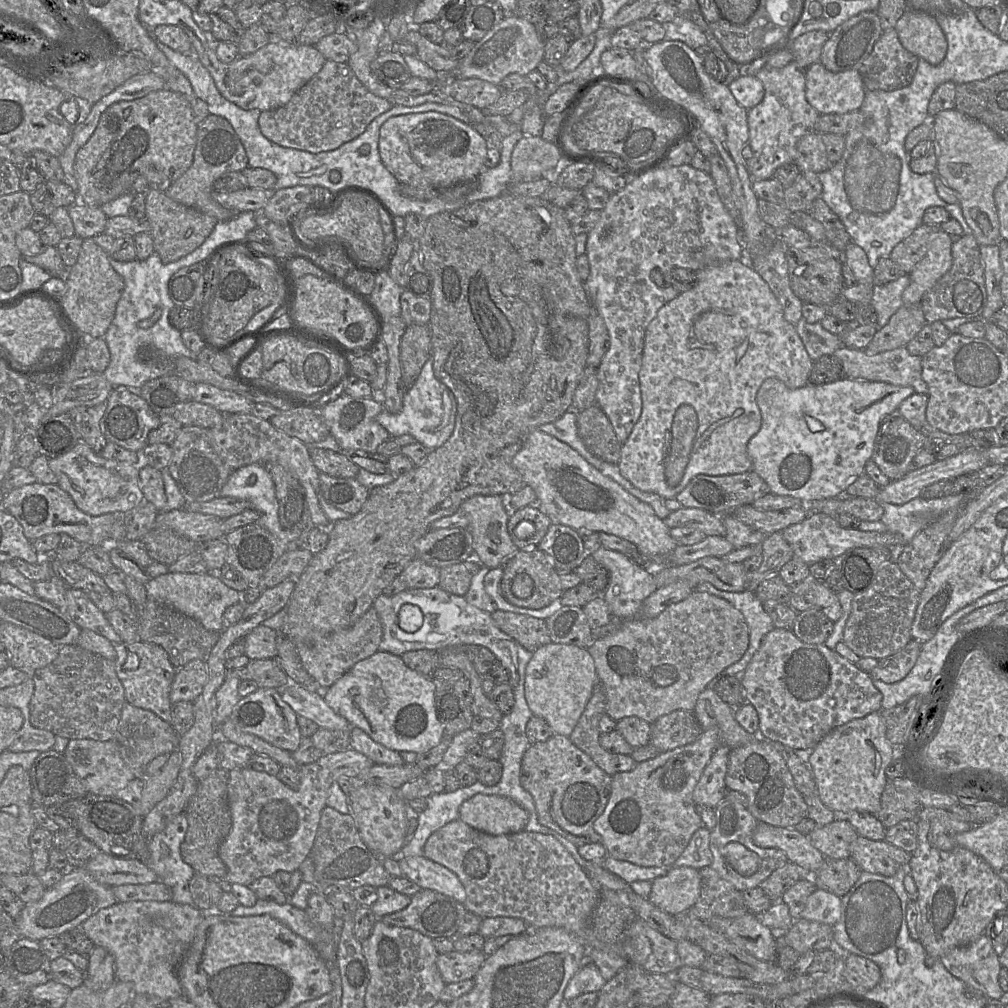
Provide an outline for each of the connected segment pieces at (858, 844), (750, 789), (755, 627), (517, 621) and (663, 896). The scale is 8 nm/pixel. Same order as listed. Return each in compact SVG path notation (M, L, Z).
M858 836L850 845L850 858L862 869L873 874L891 877L899 869L907 869L911 854L885 840Z
M758 738L749 744L732 749L725 785L727 790L738 791L747 797L747 809L759 823L794 828L807 816L807 805L795 786L786 761L769 741L773 740Z
M707 582L702 583L694 591L707 592L725 599L743 614L749 627L749 646L747 651L739 661L727 667L719 676L708 683L707 687L714 690L720 680L720 676L740 677L744 673L754 654L759 649L764 636L775 627L755 592L722 591Z
M496 609L491 613L496 626L530 652L551 642L546 620Z
M672 866L651 885L648 900L667 914L677 916L688 912L699 899L700 872L695 868Z

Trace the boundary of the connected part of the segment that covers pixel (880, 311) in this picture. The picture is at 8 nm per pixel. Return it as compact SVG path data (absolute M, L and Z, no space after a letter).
M904 274L894 281L873 286L871 304L877 313L877 330L903 305L902 294L909 282L909 275Z

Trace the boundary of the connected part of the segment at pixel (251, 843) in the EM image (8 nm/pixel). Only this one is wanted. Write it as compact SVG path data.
M349 748L349 749L347 749L347 750L343 751L343 752L337 752L337 753L324 755L323 757L318 759L317 761L312 762L310 764L306 764L306 765L300 766L298 768L298 771L299 771L299 774L300 774L300 785L296 789L291 789L290 787L285 785L283 782L281 782L276 776L272 776L272 775L270 775L270 774L268 774L266 772L263 772L263 771L254 770L251 767L235 768L235 769L229 771L229 780L228 780L228 785L227 785L227 796L228 796L228 804L229 804L229 808L230 808L231 818L232 818L232 827L231 827L230 833L223 840L223 842L220 844L220 847L219 847L219 857L221 858L221 860L224 862L224 864L227 867L227 874L226 874L226 876L223 879L217 879L216 882L219 881L219 880L224 880L226 882L229 882L230 884L241 884L241 885L244 885L244 886L249 886L250 884L252 884L253 881L255 881L255 880L257 880L257 879L259 879L261 877L272 877L278 871L285 871L285 872L293 873L294 871L299 869L299 867L303 863L303 861L310 855L311 849L312 849L313 844L314 844L314 840L316 838L317 830L318 830L318 827L319 827L321 812L326 806L326 800L328 798L330 787L331 787L332 783L334 781L337 781L337 779L339 777L341 777L341 776L347 776L347 777L350 777L350 778L356 778L362 771L364 771L366 769L369 769L373 764L374 763L368 757L366 757L362 753L359 753L359 752L355 751L352 748Z

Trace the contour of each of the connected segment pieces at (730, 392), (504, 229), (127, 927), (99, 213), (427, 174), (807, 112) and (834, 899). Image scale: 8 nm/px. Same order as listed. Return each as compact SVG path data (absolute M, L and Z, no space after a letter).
M729 260L712 264L695 271L695 273L696 282L694 286L679 293L677 297L663 305L646 329L642 366L639 372L642 412L628 439L621 446L621 456L617 464L621 475L633 486L644 492L658 494L665 500L676 498L691 479L700 474L721 476L752 471L753 464L747 453L747 444L759 431L762 424L761 411L756 401L756 395L761 384L765 379L774 377L781 380L790 389L804 387L809 383L813 365L796 326L785 319L783 308L769 285L747 260Z
M505 192L497 197L475 201L454 211L436 213L426 219L422 237L417 249L422 257L422 265L432 278L431 316L431 357L435 377L445 384L453 393L457 402L456 423L452 435L440 447L429 451L425 460L409 472L394 479L393 482L370 490L369 496L360 511L348 519L330 523L327 528L329 536L326 547L315 554L304 572L296 581L291 598L286 605L287 615L280 634L284 634L295 643L314 644L332 632L353 626L376 598L400 575L403 569L416 557L415 542L440 518L454 514L460 505L475 495L499 495L509 497L526 485L522 476L513 466L513 457L523 447L529 433L539 426L560 418L566 411L573 410L574 392L581 381L589 354L589 315L592 304L579 277L576 268L575 234L571 223L562 209L542 197L526 197Z
M131 901L116 903L87 918L80 926L95 946L101 946L115 959L115 980L133 984L135 993L145 993L160 998L183 997L183 990L177 976L177 967L191 946L197 926L204 918L204 912L196 906L172 901Z
M79 201L68 207L76 236L94 238L104 232L108 217L100 207L89 207Z
M429 111L393 116L380 127L379 153L400 184L426 189L448 188L475 181L485 168L488 141L470 124Z
M791 62L779 69L763 68L755 76L764 87L764 98L748 110L748 144L753 157L747 163L747 168L753 180L769 179L778 167L794 162L798 141L807 133L815 132L814 126L820 113L806 99L805 71Z
M816 888L809 896L801 918L833 926L840 919L841 913L841 897Z

